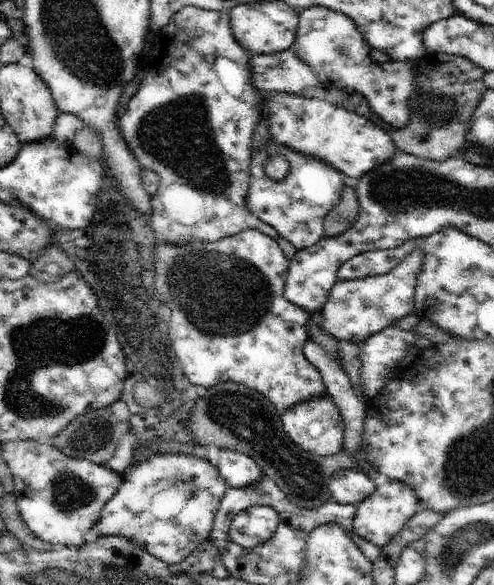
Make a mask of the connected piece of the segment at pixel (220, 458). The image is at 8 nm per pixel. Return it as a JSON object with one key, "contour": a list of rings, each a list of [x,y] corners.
{"contour":[[[215,445],[206,448],[211,464],[216,466],[228,487],[246,489],[263,478],[263,471],[251,457],[232,450],[219,450]]]}

